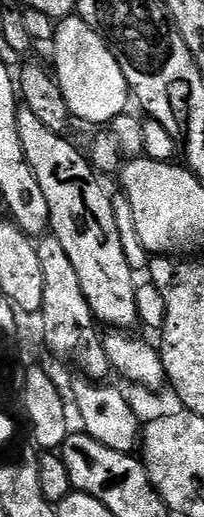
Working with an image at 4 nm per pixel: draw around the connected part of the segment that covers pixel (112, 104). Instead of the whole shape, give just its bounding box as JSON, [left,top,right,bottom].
[53,16,129,123]

